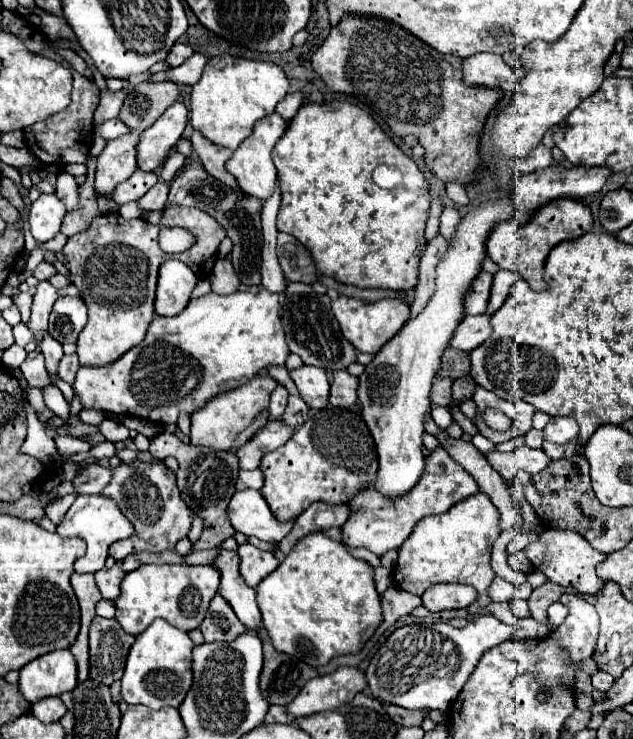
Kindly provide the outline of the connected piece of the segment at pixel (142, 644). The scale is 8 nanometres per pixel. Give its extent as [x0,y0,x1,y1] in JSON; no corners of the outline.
[121,619,193,709]

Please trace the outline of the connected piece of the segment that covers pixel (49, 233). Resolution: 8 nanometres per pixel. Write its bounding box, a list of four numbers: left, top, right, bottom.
[29,195,65,243]

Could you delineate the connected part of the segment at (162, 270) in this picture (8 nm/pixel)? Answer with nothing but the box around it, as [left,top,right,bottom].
[155,259,197,317]

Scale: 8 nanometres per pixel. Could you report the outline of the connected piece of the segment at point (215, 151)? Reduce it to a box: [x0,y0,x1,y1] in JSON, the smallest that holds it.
[189,129,237,189]

